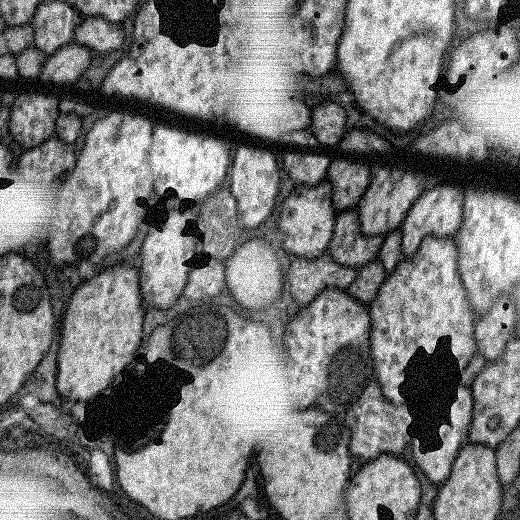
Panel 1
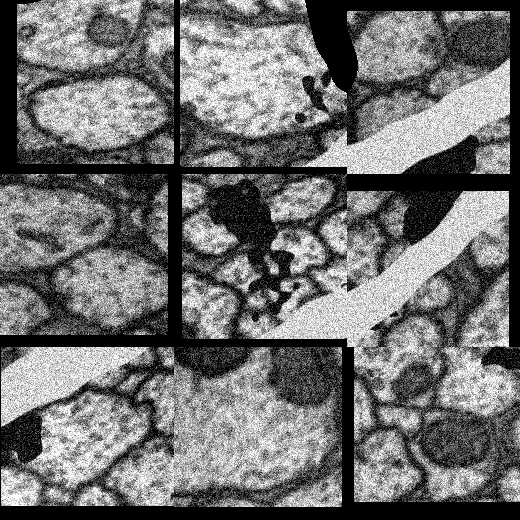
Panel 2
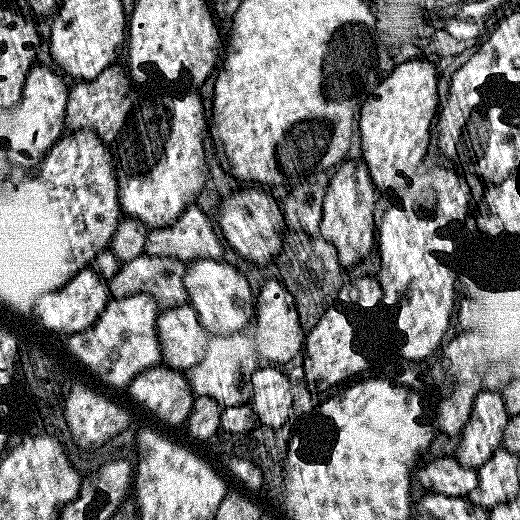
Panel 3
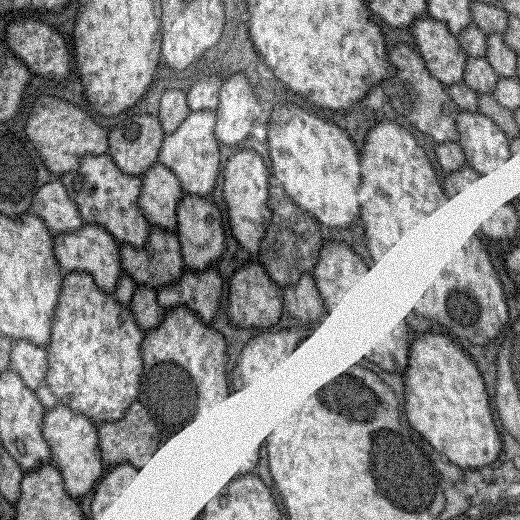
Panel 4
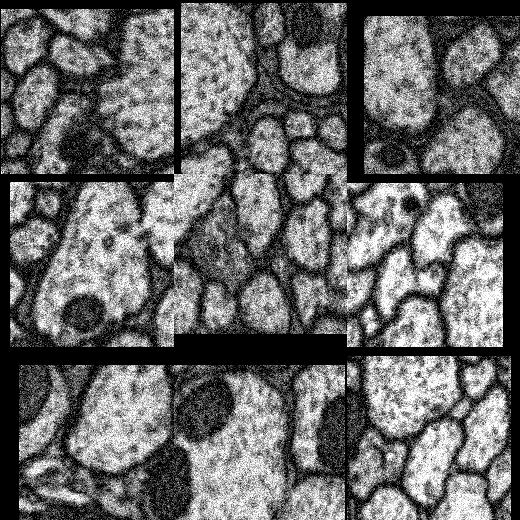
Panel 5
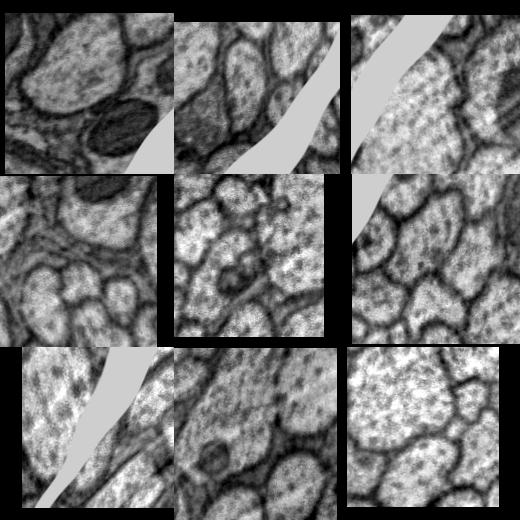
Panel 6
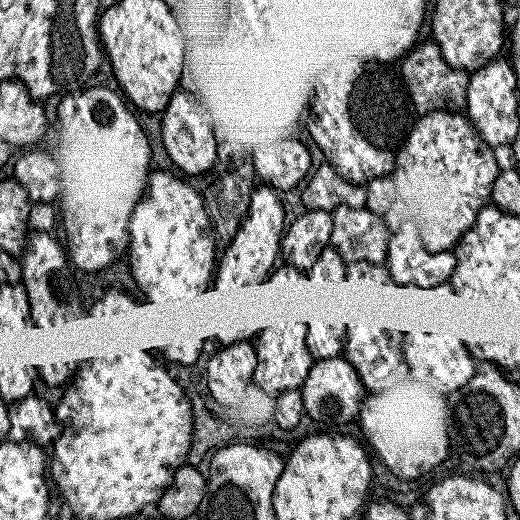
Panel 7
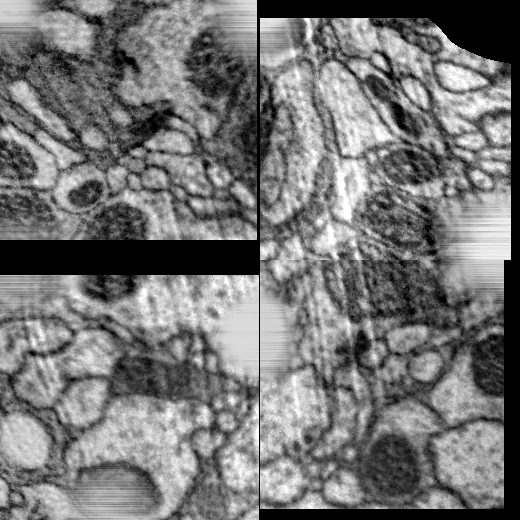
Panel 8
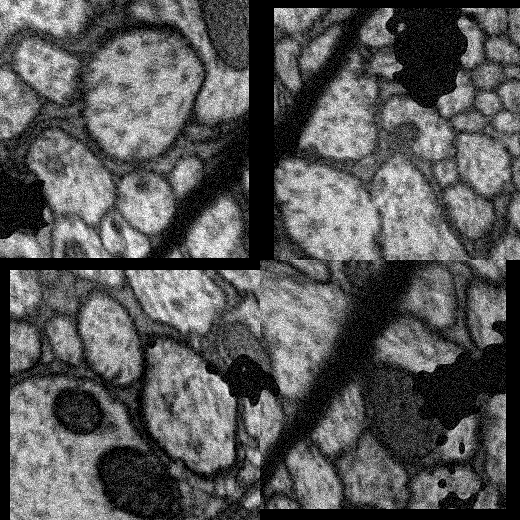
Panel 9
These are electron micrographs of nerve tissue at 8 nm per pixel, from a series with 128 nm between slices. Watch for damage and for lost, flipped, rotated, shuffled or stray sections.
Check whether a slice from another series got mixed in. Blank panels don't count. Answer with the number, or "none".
8

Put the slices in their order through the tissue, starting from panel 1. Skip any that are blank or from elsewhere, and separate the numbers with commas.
1, 2, 3, 4, 5, 6, 7, 9

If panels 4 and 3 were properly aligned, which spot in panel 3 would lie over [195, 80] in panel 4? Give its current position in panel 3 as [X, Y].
[228, 429]

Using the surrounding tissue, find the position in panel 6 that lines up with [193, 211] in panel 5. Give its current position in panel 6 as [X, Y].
[187, 84]

